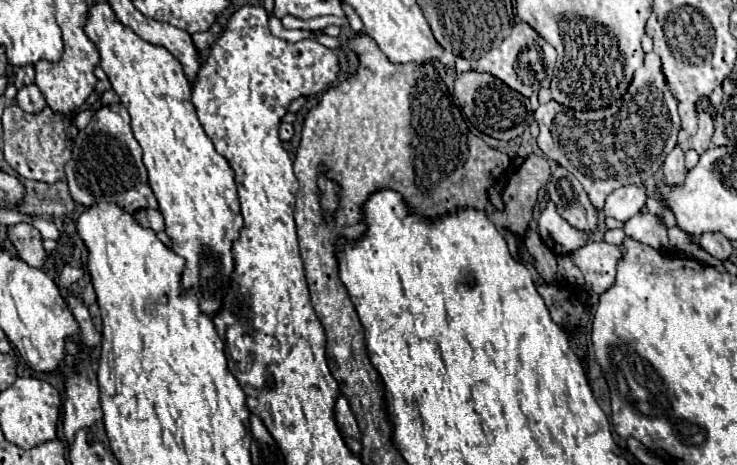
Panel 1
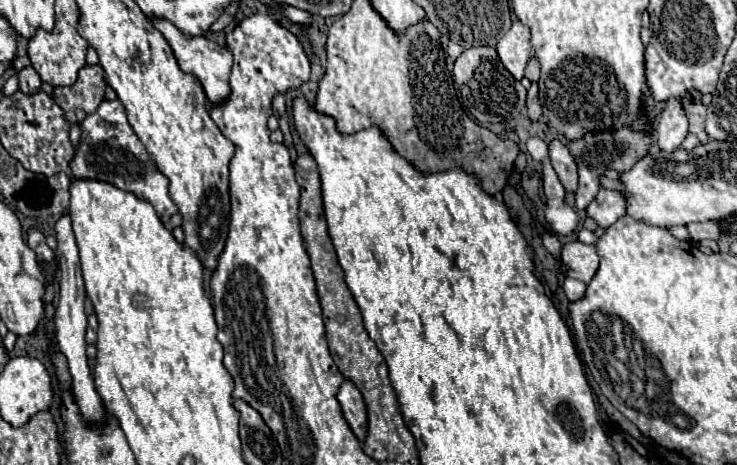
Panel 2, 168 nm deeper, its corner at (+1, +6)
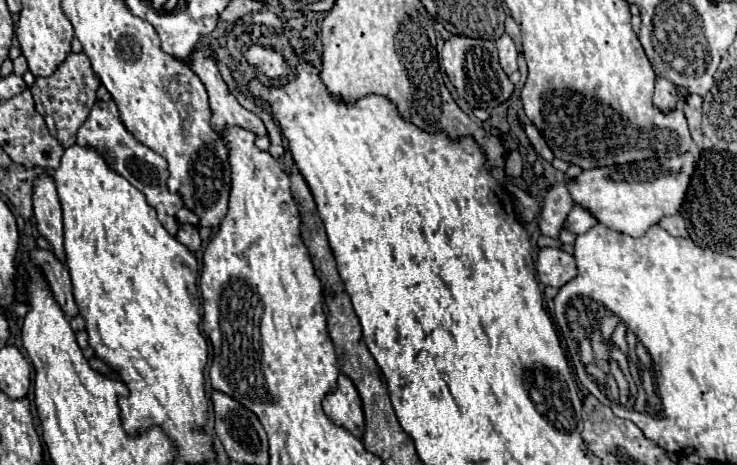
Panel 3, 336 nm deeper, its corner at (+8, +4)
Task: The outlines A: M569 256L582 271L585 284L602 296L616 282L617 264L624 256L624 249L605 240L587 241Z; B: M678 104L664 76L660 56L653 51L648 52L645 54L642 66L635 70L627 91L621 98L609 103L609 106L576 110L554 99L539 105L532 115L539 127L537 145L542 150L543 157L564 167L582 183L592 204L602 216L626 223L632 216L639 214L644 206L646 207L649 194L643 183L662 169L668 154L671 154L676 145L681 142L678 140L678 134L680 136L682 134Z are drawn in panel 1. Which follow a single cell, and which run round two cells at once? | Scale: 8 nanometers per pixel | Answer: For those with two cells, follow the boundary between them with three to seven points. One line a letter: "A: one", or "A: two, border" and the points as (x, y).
A: one
B: two, border (642, 184), (631, 183), (616, 188), (604, 200), (601, 213)

